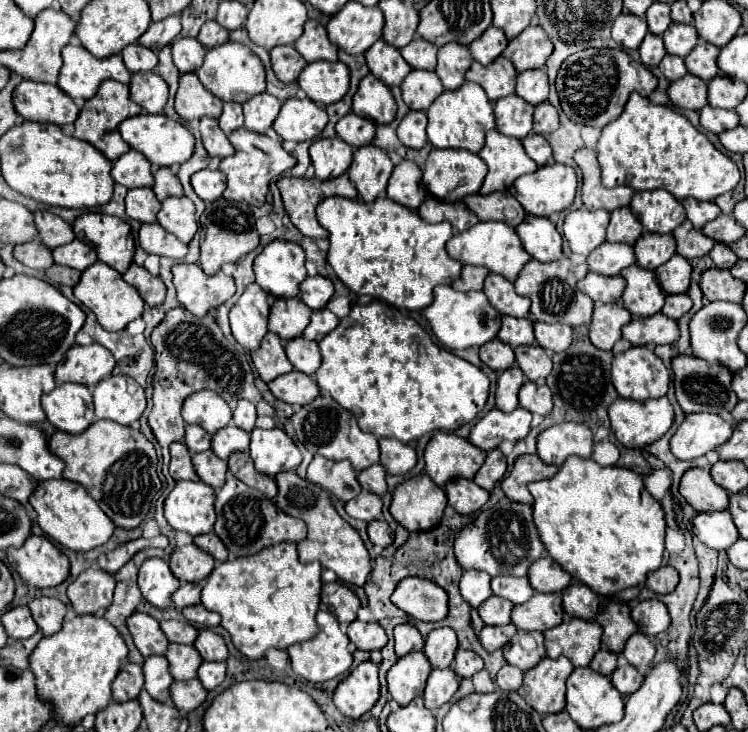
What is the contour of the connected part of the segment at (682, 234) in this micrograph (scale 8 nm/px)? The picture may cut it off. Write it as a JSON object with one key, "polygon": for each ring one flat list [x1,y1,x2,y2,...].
{"polygon":[[685,220,681,226,677,226,673,230,673,236,677,240,677,254,681,254,687,260,703,258,715,246,715,240,705,236,701,230,695,230,689,220]]}

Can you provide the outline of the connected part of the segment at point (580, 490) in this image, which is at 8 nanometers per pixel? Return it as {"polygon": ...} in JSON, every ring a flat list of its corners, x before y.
{"polygon":[[569,456,553,478,527,484,533,494,533,518,539,538,549,556,573,578,587,584,595,594,613,596,625,588,639,586,647,574,661,566,665,550,665,512,661,504,645,490,643,478,629,468,599,466,591,458]]}

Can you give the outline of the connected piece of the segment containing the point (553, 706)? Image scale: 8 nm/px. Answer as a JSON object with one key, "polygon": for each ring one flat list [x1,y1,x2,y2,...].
{"polygon":[[559,656,557,660,543,658,535,668,531,668,531,670,525,672,523,686,519,688,519,694,539,714,543,714,543,716,545,714,557,714,557,712,565,710,565,680,569,678,571,672,573,672,573,664,565,656]]}

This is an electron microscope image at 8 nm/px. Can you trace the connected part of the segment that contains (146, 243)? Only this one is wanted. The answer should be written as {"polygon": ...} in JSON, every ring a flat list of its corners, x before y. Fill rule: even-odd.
{"polygon":[[157,222,141,224,139,244,147,254,167,256,167,258,175,258,175,260,181,260,187,254,187,246,183,242,179,242,173,234,165,232]]}

